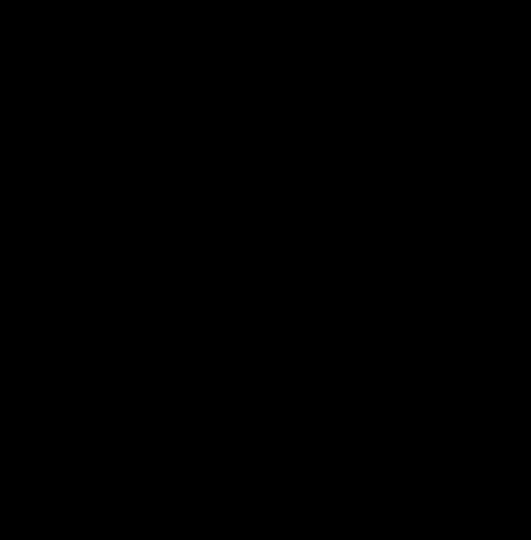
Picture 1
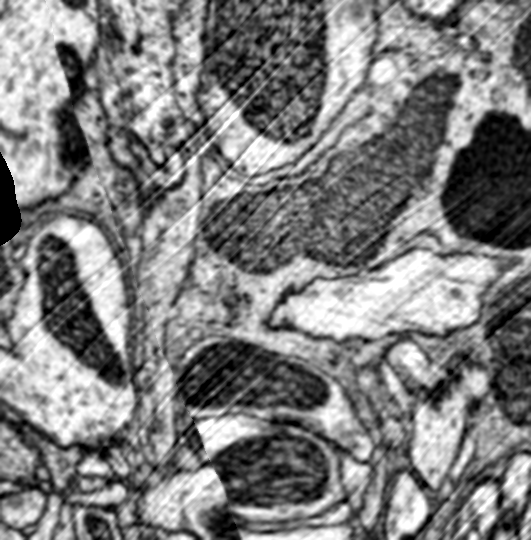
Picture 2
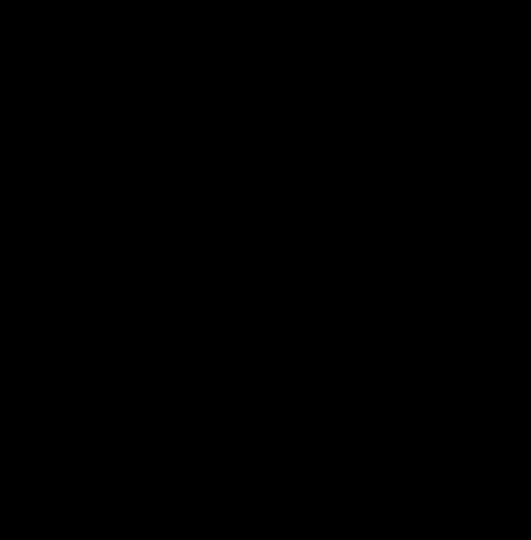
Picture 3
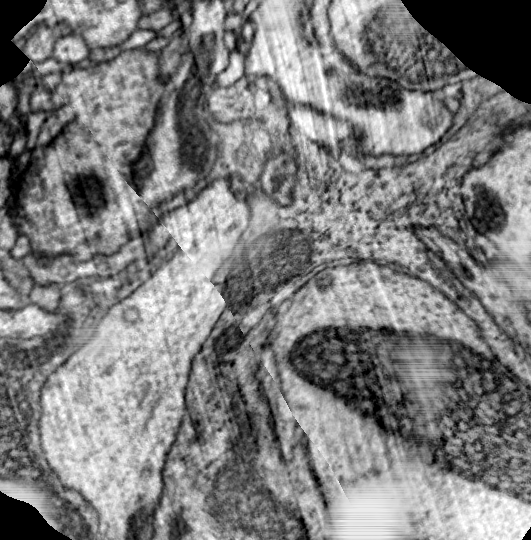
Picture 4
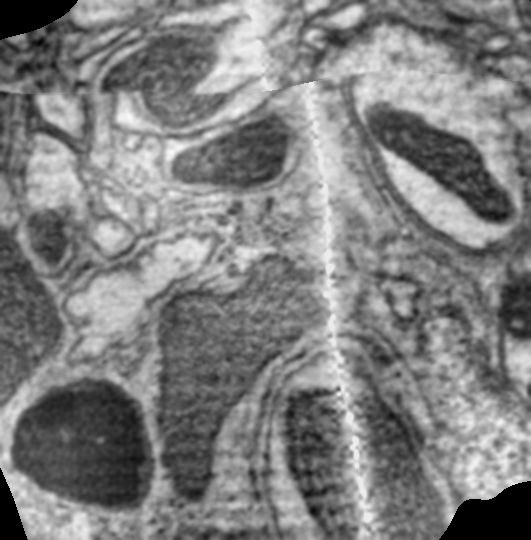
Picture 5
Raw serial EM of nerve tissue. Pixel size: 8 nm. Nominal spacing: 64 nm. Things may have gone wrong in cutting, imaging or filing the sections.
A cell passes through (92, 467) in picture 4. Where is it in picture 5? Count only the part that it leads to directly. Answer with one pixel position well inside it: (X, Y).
(110, 311)

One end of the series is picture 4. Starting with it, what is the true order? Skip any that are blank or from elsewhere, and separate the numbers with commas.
4, 2, 5

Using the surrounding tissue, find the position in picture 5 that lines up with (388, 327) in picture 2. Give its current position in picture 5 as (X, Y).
(133, 254)

